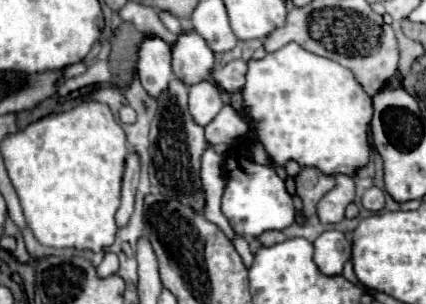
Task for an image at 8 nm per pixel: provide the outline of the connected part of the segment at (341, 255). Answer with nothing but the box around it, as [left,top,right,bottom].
[313,231,351,277]

